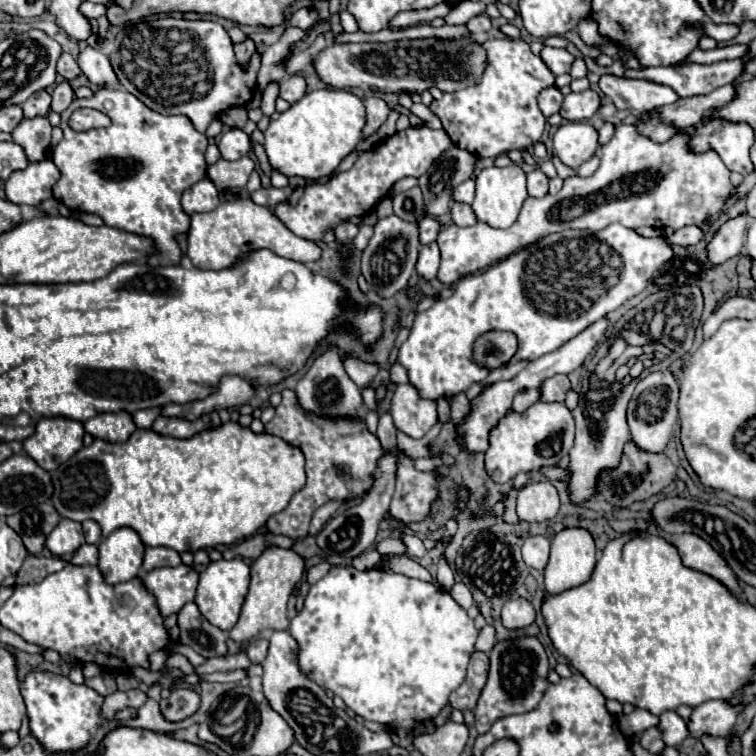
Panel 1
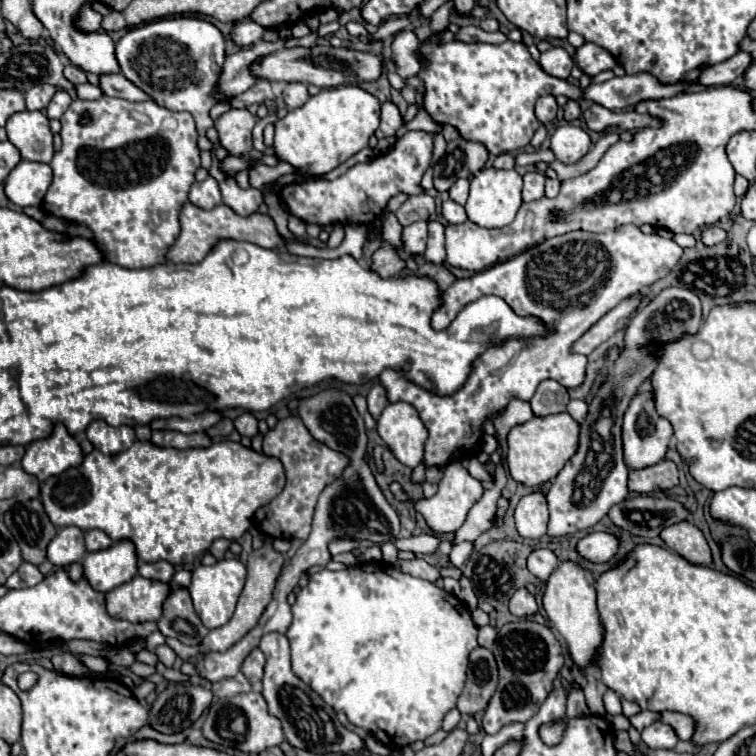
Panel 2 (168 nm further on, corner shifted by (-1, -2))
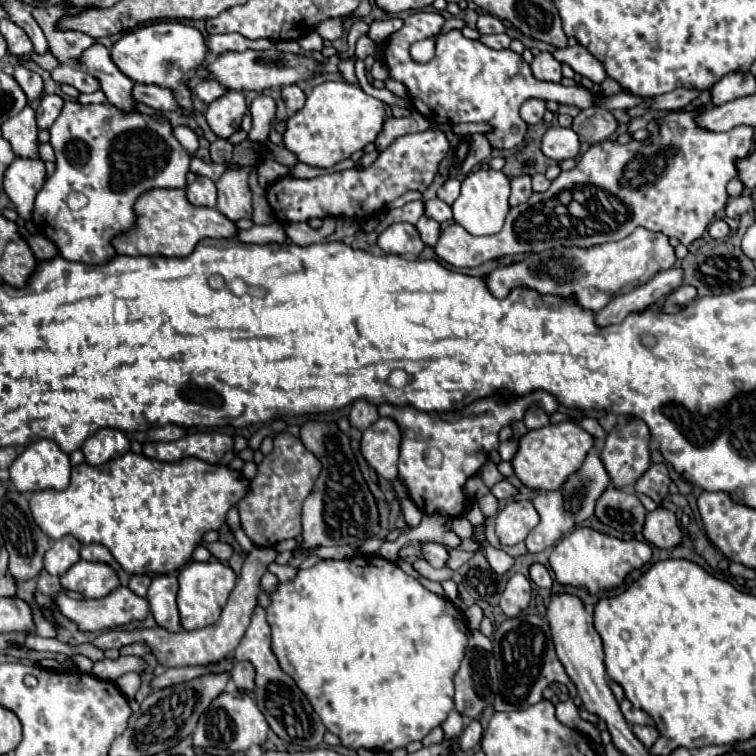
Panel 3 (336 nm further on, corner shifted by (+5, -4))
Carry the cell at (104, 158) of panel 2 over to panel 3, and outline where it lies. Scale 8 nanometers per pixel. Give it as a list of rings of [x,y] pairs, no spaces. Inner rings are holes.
[[[76,100],[66,102],[50,128],[56,170],[36,196],[32,222],[38,232],[50,238],[66,260],[82,264],[112,260],[116,256],[112,236],[132,228],[132,204],[136,204],[140,192],[148,192],[148,188],[186,188],[190,156],[172,132],[174,128],[166,116],[120,112],[108,102],[86,106]]]

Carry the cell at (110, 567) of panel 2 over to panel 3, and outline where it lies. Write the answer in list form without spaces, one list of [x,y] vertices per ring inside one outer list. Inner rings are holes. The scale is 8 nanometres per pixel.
[[[80,560],[60,576],[64,588],[80,592],[84,598],[102,598],[120,586],[120,578],[110,564]]]

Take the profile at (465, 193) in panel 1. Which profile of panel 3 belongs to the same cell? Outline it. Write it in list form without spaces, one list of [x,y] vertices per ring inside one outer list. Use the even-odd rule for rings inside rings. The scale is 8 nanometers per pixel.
[[[446,180],[444,186],[438,190],[438,198],[450,206],[458,196],[460,196],[460,180]]]

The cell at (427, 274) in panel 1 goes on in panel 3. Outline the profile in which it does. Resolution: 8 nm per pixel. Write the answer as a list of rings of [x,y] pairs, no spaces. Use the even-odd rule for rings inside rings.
[[[422,216],[416,224],[418,232],[420,232],[420,238],[424,240],[424,244],[428,248],[434,248],[436,242],[438,242],[438,236],[440,236],[440,224],[434,220],[434,218],[428,218],[428,216]]]

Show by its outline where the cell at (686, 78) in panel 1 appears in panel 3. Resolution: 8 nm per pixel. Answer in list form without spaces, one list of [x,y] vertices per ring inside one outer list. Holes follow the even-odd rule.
[[[416,12],[404,26],[394,32],[386,42],[386,58],[384,64],[390,70],[390,76],[402,82],[408,88],[410,102],[414,108],[430,122],[438,124],[490,124],[492,130],[484,136],[496,150],[514,150],[524,140],[528,125],[520,117],[520,106],[530,98],[540,100],[556,100],[558,104],[576,106],[580,110],[600,106],[598,96],[584,86],[564,86],[558,82],[542,82],[536,80],[530,72],[530,66],[524,58],[510,48],[492,50],[478,40],[468,40],[460,34],[460,30],[450,30],[448,34],[440,34],[444,18],[438,12]],[[428,36],[438,36],[436,54],[426,64],[416,64],[410,58],[410,44],[424,40]],[[518,126],[518,132],[512,134],[510,128]]]

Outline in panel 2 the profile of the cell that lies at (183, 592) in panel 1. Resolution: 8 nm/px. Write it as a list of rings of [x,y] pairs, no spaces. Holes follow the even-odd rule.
[[[136,576],[112,592],[106,592],[106,610],[112,618],[134,624],[156,622],[162,616],[162,602],[168,592],[166,582]]]

